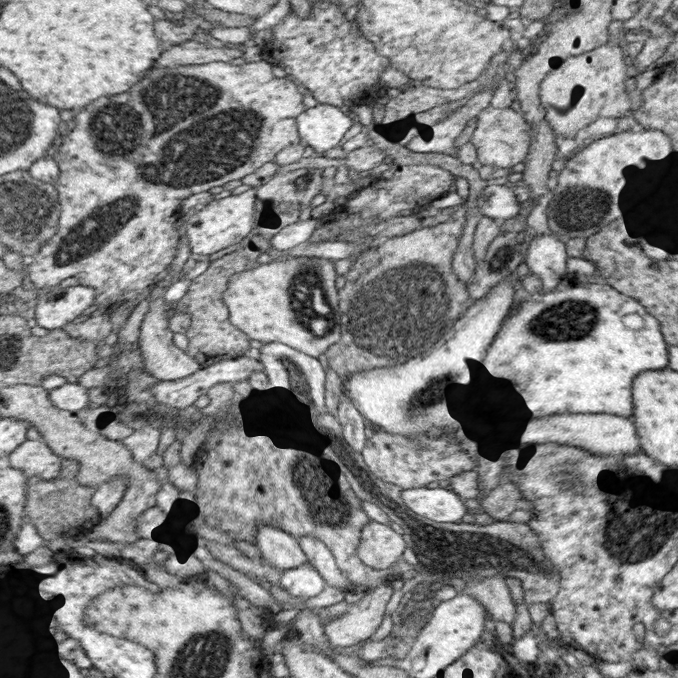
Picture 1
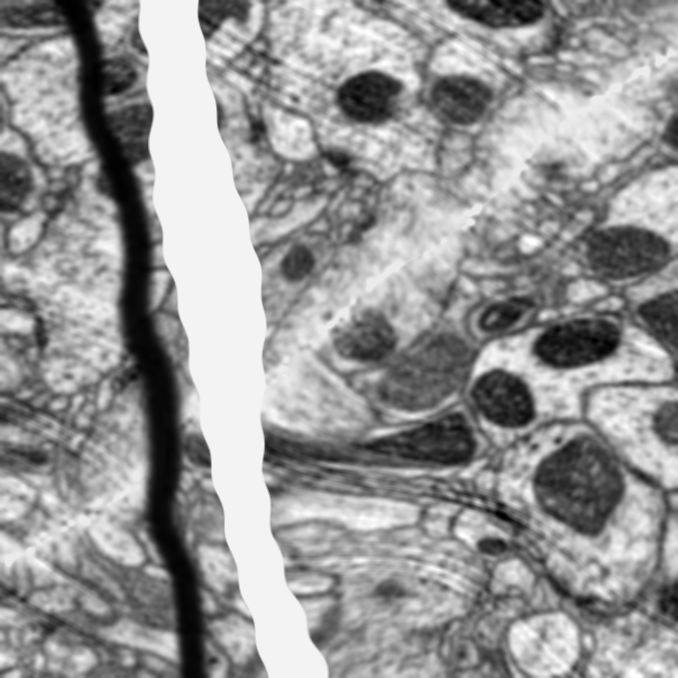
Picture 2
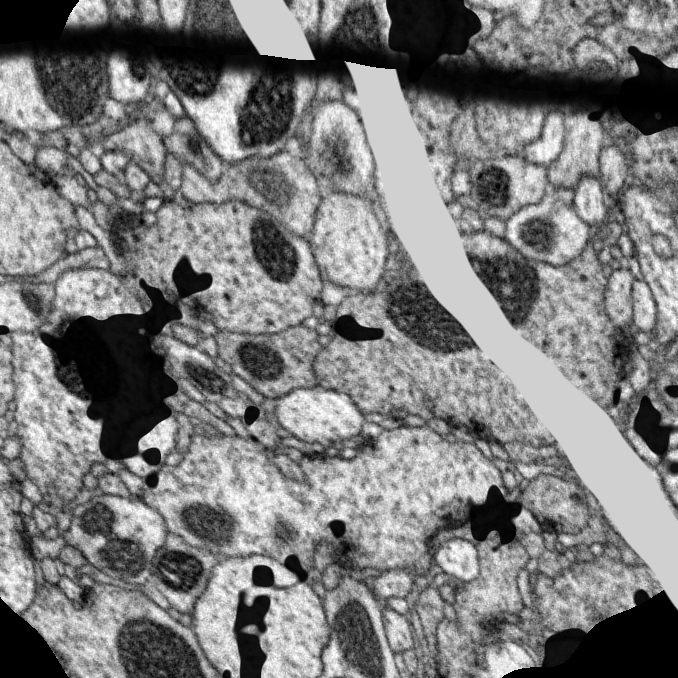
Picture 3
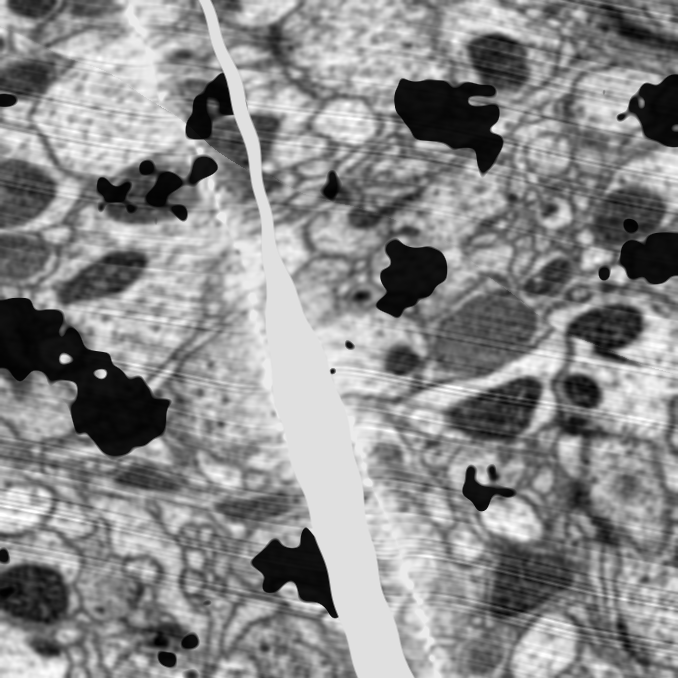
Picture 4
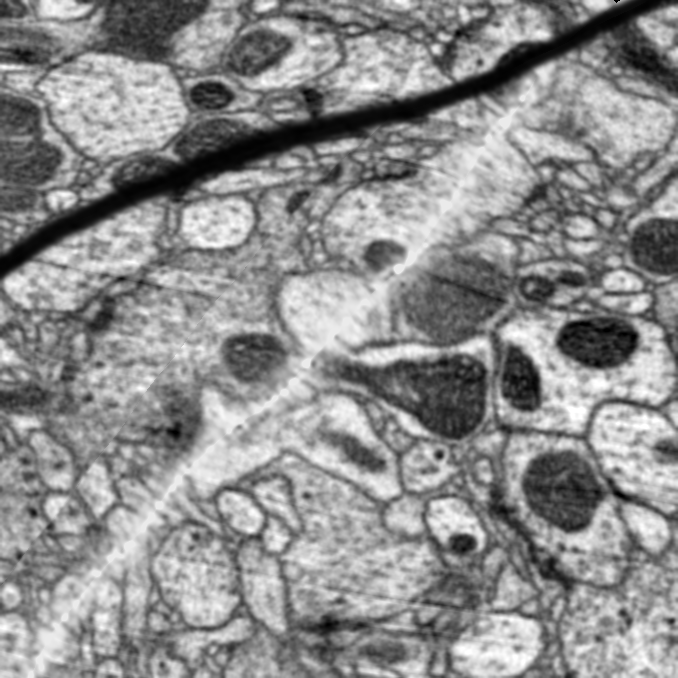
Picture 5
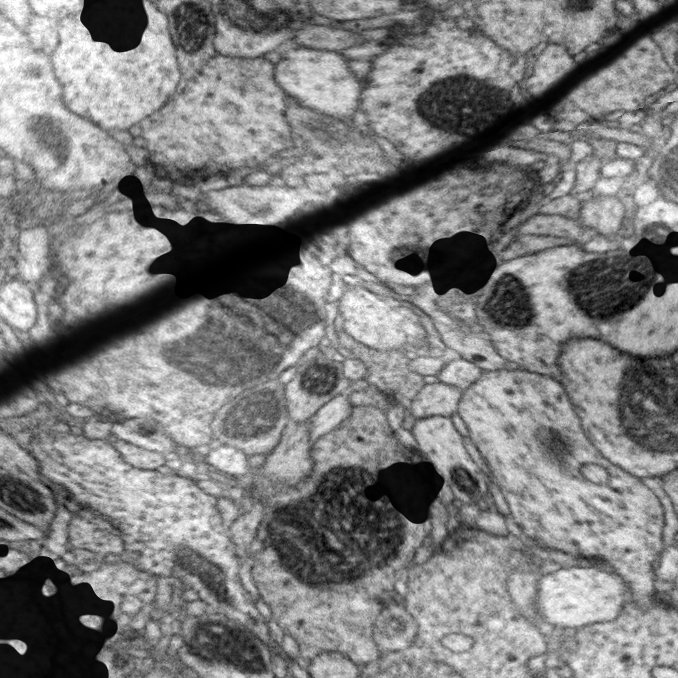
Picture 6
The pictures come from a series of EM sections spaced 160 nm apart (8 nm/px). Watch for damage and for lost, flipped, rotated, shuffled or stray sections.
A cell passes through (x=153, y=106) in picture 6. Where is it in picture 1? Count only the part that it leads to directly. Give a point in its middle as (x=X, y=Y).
(x=81, y=33)

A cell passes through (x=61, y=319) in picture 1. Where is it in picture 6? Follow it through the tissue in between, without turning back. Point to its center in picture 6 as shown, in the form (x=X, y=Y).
(x=16, y=308)

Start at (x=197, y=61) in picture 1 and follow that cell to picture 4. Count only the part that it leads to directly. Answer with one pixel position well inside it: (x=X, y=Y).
(x=241, y=55)

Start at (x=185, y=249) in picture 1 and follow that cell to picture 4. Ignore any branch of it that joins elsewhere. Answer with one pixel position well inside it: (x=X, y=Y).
(x=225, y=477)

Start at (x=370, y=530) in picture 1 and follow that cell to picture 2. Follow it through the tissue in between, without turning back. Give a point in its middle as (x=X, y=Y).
(x=440, y=513)

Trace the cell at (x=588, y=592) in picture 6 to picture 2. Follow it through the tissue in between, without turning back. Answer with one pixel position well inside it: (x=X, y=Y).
(x=540, y=645)

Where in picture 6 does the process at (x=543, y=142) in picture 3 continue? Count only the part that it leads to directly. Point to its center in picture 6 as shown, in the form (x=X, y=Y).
(x=333, y=413)

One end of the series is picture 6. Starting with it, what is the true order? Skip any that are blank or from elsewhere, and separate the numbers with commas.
6, 3, 2, 5, 4, 1

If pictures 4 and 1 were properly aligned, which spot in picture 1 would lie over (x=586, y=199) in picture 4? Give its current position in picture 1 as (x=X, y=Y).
(x=541, y=182)

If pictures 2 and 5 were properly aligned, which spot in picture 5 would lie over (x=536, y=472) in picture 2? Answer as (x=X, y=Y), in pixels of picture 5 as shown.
(x=526, y=464)

